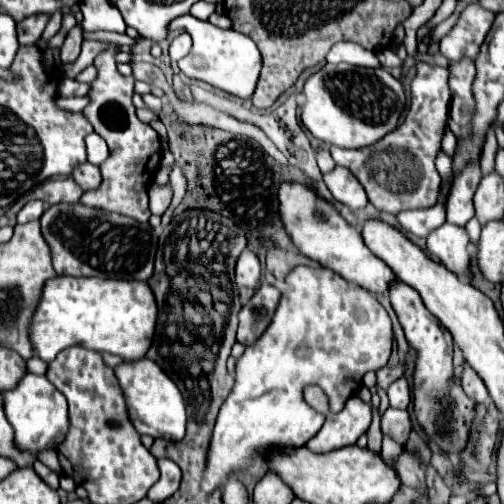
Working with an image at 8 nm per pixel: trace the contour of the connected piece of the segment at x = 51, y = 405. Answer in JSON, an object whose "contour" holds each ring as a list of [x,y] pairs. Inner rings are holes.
{"contour":[[[28,372],[14,390],[4,392],[2,396],[4,412],[16,434],[14,444],[20,450],[30,450],[38,454],[44,448],[56,448],[64,440],[68,432],[68,404],[66,398],[48,382],[46,376],[36,376]]]}

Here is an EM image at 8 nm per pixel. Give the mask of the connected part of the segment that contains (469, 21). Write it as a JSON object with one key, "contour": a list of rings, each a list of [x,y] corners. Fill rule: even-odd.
{"contour":[[[470,4],[458,18],[456,26],[440,40],[440,52],[450,60],[462,60],[464,56],[468,58],[476,58],[476,54],[480,52],[480,46],[492,26],[494,14]]]}

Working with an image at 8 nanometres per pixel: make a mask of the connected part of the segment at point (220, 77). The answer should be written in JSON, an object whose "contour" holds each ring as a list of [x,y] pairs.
{"contour":[[[190,14],[178,16],[176,20],[172,20],[172,24],[168,24],[169,32],[178,30],[188,32],[192,36],[192,42],[194,42],[190,52],[186,54],[186,58],[182,58],[178,62],[178,68],[188,78],[202,80],[202,82],[206,82],[218,90],[224,90],[232,96],[238,96],[242,100],[252,98],[260,68],[262,68],[262,58],[260,58],[256,44],[248,36],[244,36],[236,30],[222,30],[222,28],[218,28],[210,22],[198,20]]]}

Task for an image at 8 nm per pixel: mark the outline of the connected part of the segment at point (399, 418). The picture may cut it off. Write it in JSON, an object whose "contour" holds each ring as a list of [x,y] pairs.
{"contour":[[[388,408],[382,416],[382,422],[380,422],[380,428],[382,428],[382,434],[390,436],[392,440],[396,440],[398,444],[406,444],[408,436],[410,436],[410,430],[412,430],[412,420],[410,420],[410,414],[408,410],[394,410],[394,408]]]}

